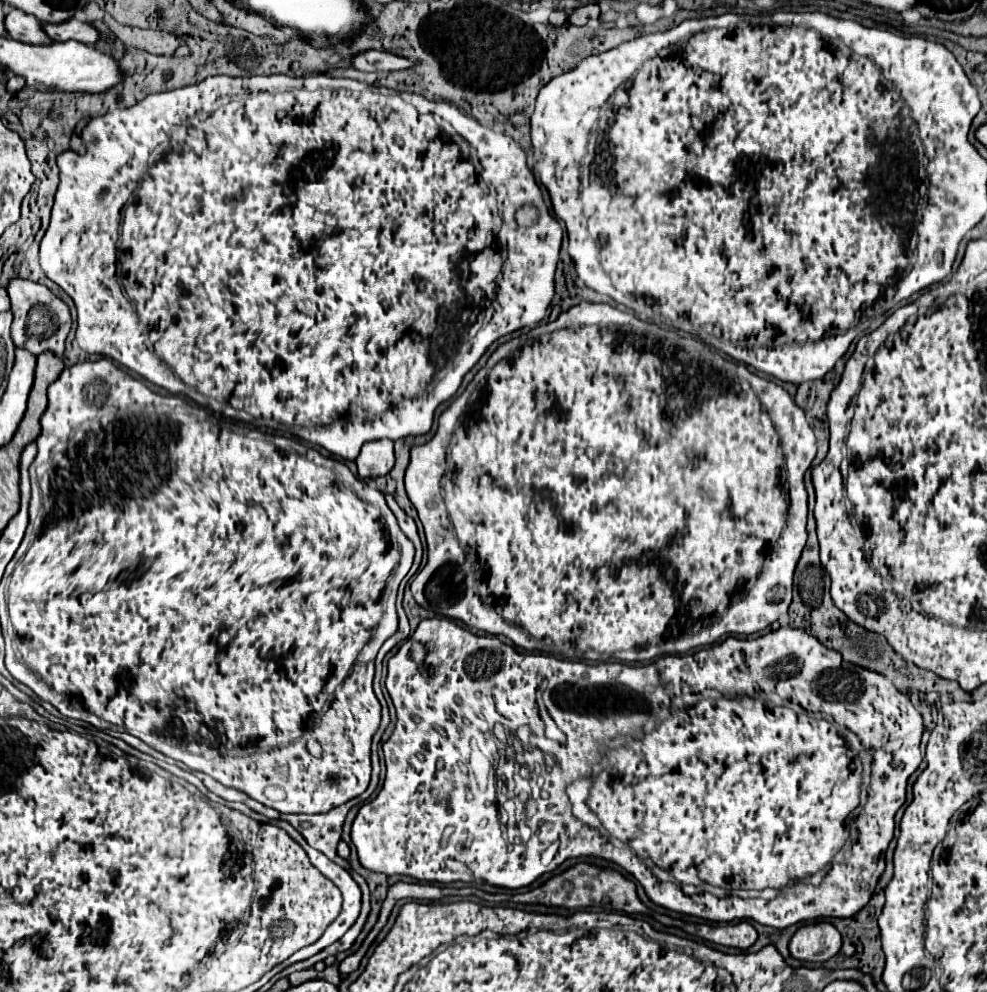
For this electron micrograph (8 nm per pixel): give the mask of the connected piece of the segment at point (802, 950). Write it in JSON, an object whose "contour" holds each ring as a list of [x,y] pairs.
{"contour":[[[814,922],[796,930],[790,940],[790,954],[804,962],[824,962],[840,950],[842,938],[834,924]]]}

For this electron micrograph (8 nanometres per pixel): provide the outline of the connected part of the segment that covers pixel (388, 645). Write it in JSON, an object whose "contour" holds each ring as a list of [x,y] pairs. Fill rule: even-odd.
{"contour":[[[398,606],[398,616],[400,616],[400,624],[398,624],[398,630],[382,644],[382,648],[380,648],[380,652],[378,652],[378,658],[376,658],[376,662],[382,662],[382,658],[398,644],[398,642],[402,642],[402,640],[406,640],[408,638],[408,634],[410,634],[410,626],[408,626],[408,618],[406,618],[406,614],[404,614],[404,610]]]}

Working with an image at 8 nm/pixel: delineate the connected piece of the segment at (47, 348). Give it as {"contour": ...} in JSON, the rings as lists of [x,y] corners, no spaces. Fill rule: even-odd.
{"contour":[[[14,278],[14,280],[10,280],[6,292],[12,300],[12,314],[14,314],[12,340],[14,340],[16,348],[24,348],[34,356],[38,356],[42,352],[54,352],[56,356],[62,356],[64,340],[72,326],[70,308],[60,298],[56,298],[46,286],[30,282],[30,280]]]}

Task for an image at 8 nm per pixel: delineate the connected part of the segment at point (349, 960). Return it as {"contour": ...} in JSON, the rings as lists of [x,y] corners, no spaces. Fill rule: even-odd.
{"contour":[[[364,944],[364,946],[360,946],[360,950],[358,950],[358,952],[354,952],[354,954],[346,956],[346,958],[338,964],[340,972],[352,972],[352,970],[356,970],[356,966],[358,966],[360,958],[364,956],[364,952],[366,952],[366,944]]]}

